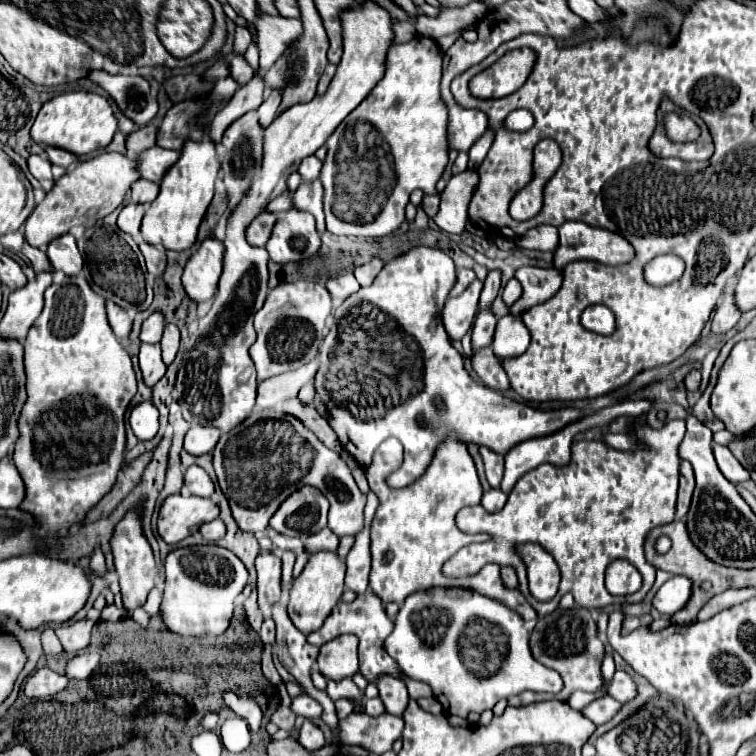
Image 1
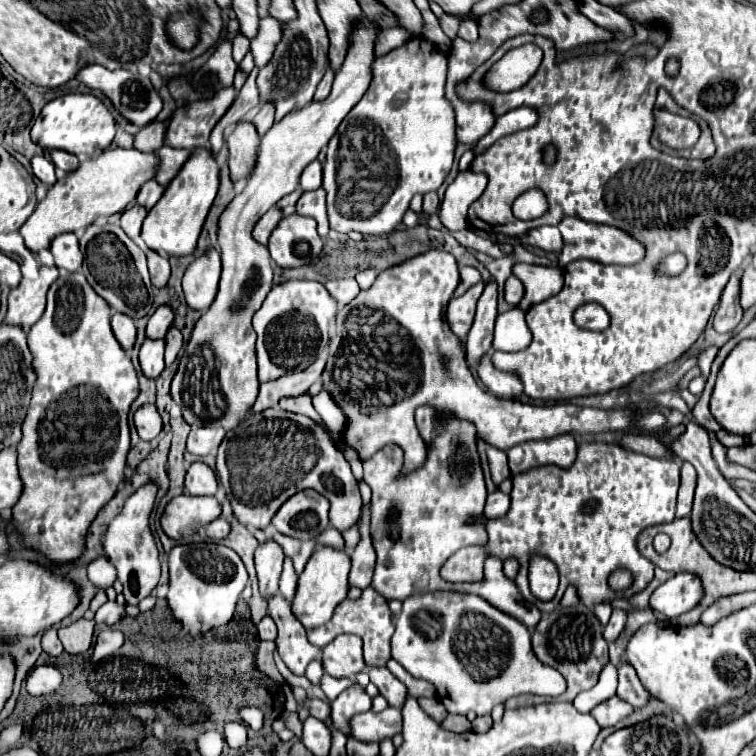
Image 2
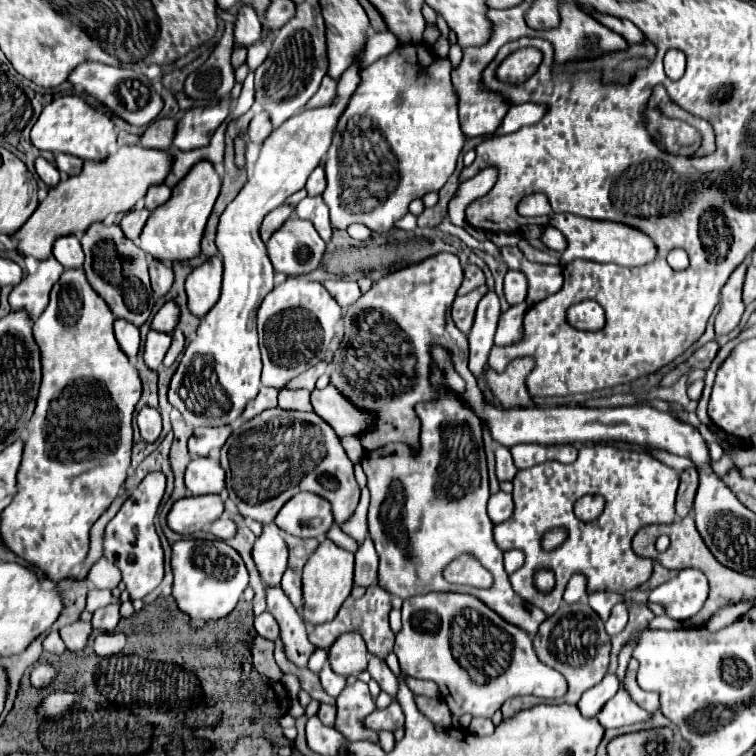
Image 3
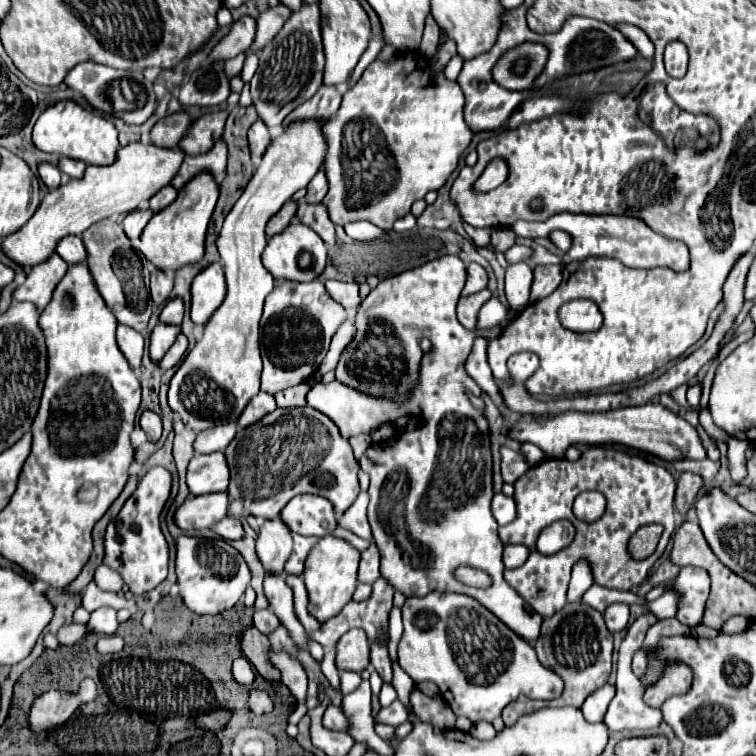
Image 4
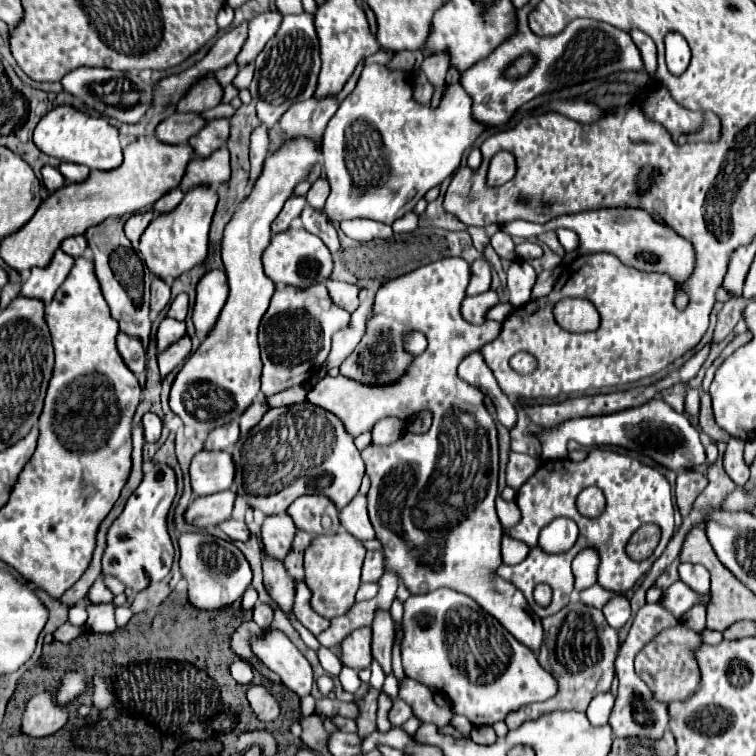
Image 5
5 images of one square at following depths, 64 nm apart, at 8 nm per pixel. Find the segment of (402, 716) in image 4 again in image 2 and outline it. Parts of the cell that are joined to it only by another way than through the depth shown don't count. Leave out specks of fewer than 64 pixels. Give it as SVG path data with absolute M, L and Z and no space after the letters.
M386 708L380 714L362 712L350 720L350 736L360 742L380 744L386 738L394 738L402 732L402 714L396 708Z

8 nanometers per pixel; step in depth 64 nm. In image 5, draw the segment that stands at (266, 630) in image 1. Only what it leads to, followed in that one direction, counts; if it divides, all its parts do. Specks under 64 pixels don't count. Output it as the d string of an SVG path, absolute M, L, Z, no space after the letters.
M258 602L258 604L254 606L254 622L256 622L260 628L270 628L270 626L272 626L272 620L274 620L274 610L272 610L268 604Z

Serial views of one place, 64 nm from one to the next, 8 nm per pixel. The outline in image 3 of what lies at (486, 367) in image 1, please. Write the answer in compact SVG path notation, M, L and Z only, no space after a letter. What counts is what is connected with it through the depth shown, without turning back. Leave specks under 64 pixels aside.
M516 358L508 364L506 372L496 372L488 366L488 374L484 374L484 380L488 388L492 390L494 398L504 406L532 406L530 394L526 390L526 376L532 370L534 362L532 358Z

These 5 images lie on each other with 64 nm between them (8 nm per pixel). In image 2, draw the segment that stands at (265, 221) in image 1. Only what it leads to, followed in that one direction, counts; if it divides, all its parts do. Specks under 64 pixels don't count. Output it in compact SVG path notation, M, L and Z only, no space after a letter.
M278 208L268 210L268 212L256 222L256 226L254 226L254 230L252 230L252 238L256 238L256 242L260 242L260 244L266 246L270 234L272 234L272 230L274 230L274 226L280 222L280 218L282 218L282 212L280 212Z

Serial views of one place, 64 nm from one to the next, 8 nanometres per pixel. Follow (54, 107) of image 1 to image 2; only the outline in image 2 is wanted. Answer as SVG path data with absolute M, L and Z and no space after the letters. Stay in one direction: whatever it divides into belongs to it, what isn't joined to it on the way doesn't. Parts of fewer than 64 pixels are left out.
M80 92L64 94L50 100L42 108L38 120L32 126L32 140L38 146L48 150L54 150L54 148L66 150L76 156L90 156L94 152L106 150L114 140L114 134L116 134L116 120L110 114L108 106L92 94L80 94Z

